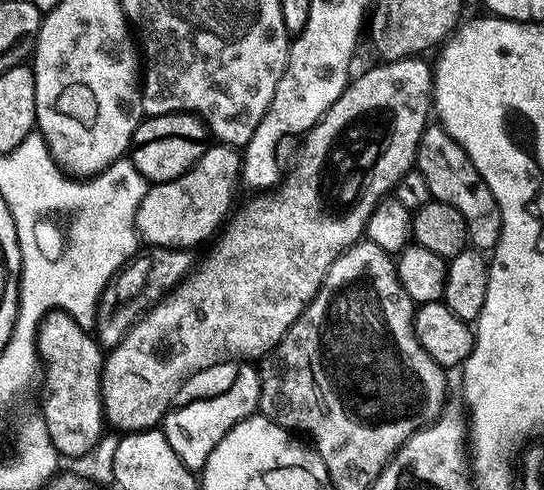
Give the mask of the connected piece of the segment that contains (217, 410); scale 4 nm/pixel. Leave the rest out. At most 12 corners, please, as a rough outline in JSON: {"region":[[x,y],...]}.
{"region":[[242,364],[223,394],[166,411],[160,428],[189,470],[258,410],[262,376]]}

